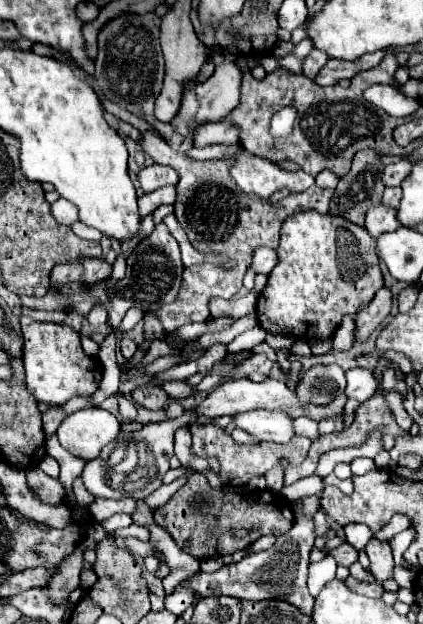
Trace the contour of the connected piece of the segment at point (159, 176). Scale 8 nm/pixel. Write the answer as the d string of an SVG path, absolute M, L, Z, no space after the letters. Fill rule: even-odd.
M150 165L150 167L144 167L140 173L138 173L138 181L144 189L144 193L150 193L162 185L176 185L178 183L178 173L168 167L168 165Z

